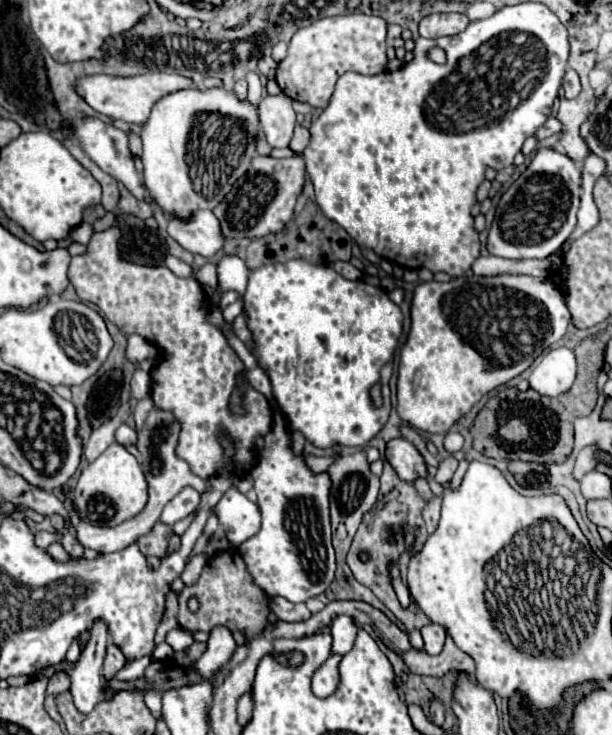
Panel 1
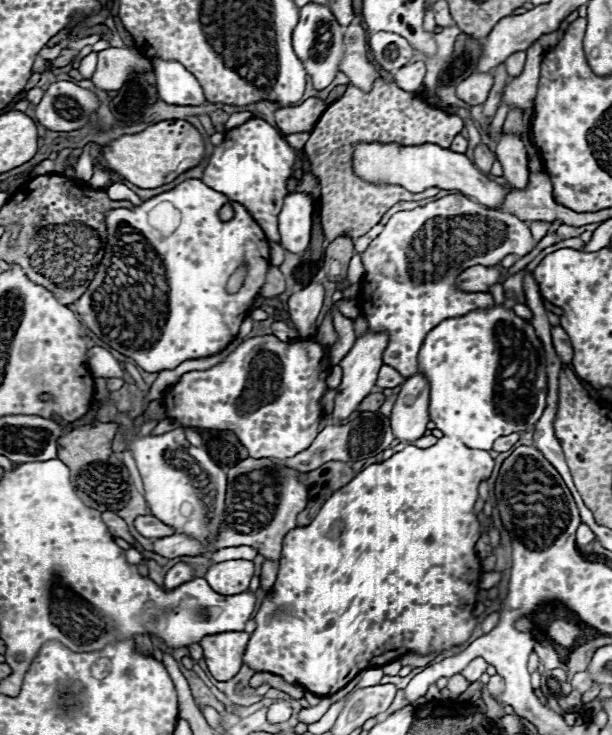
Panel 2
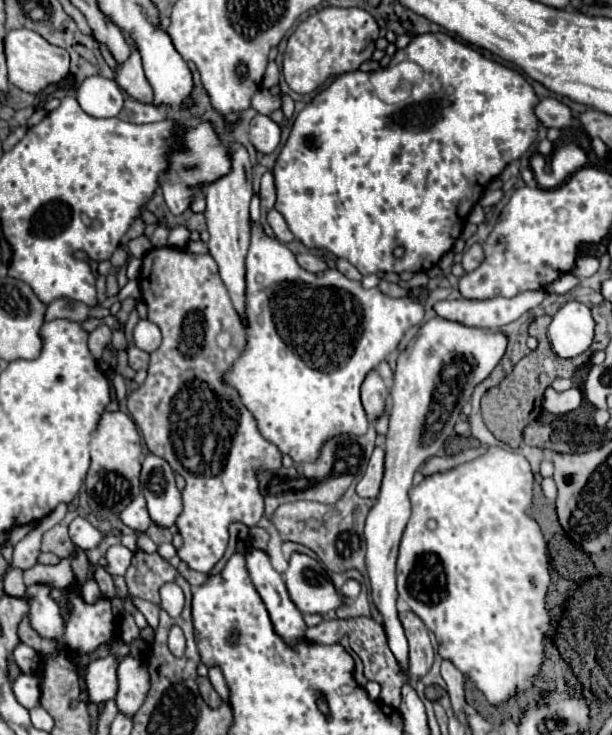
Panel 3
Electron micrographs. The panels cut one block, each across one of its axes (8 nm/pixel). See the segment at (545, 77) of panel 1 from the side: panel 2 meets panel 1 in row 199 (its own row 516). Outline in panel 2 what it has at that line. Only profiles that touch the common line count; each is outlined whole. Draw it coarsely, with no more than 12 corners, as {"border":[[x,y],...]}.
{"border":[[442,436],[284,536],[244,652],[326,696],[476,628],[494,460]]}

